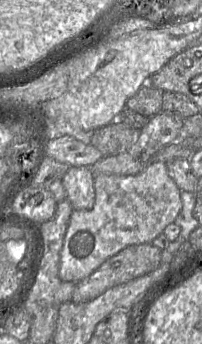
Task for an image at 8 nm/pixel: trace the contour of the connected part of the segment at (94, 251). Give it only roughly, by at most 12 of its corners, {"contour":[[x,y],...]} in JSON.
{"contour":[[166,163],[95,174],[72,211],[61,281],[78,283],[182,209]]}

